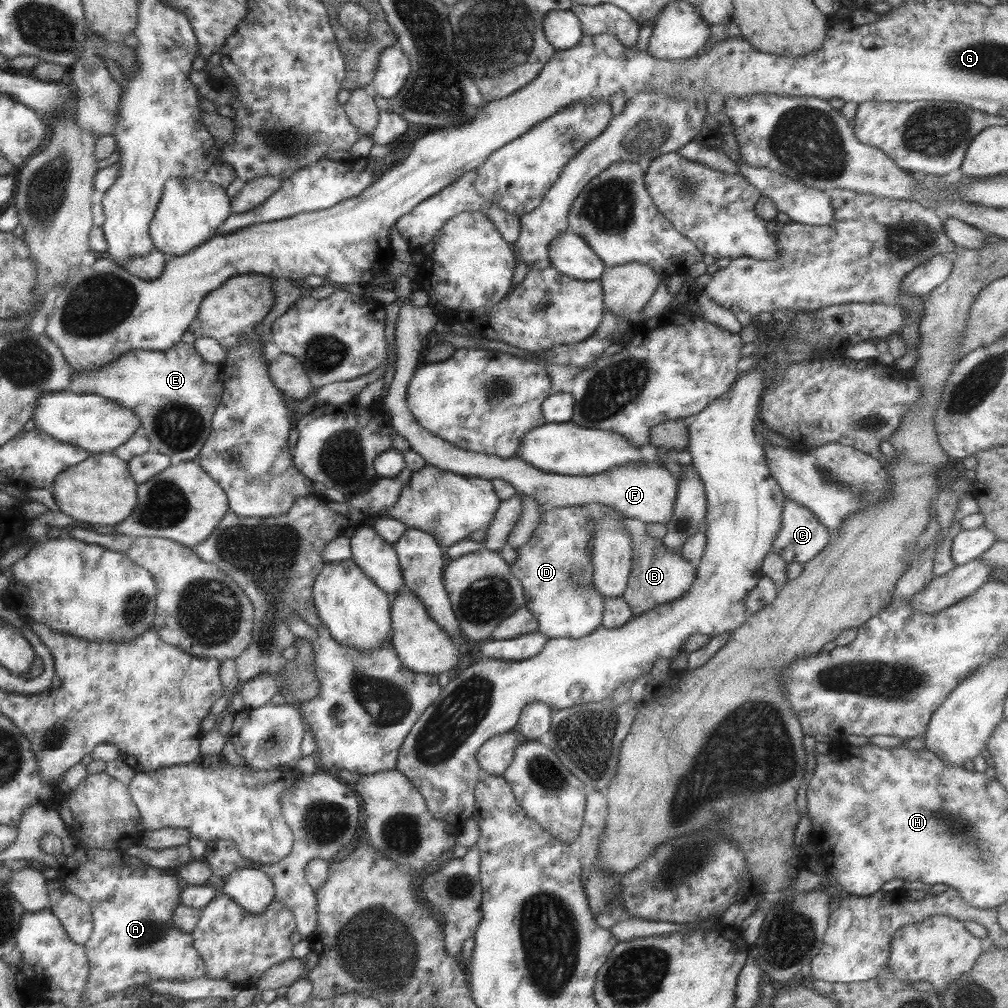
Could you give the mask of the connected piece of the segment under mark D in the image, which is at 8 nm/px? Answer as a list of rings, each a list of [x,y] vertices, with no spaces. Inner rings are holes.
[[[544,507],[529,541],[515,548],[517,558],[513,564],[509,564],[511,574],[522,586],[524,607],[535,617],[536,631],[548,639],[577,639],[591,634],[600,627],[603,598],[592,587],[592,564],[590,555],[586,552],[586,542],[590,538],[588,524],[588,510],[583,507]]]

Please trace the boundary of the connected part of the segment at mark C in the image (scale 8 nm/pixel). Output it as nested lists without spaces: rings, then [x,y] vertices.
[[[785,499],[772,550],[786,563],[805,564],[828,543],[828,530],[800,504]]]

